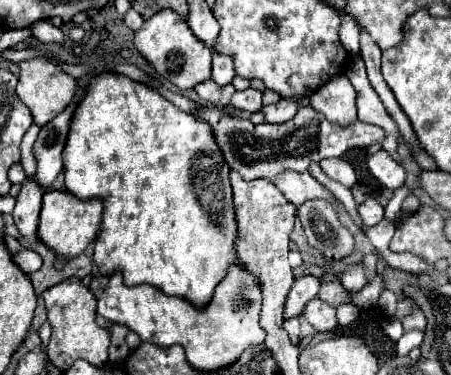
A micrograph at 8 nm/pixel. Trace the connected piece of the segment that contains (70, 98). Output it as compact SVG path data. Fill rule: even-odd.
M36 58L36 60L30 60L30 62L20 62L18 68L20 68L20 76L18 76L16 94L30 108L34 124L46 126L46 122L56 118L62 110L66 110L66 106L70 106L70 102L74 102L76 80L72 76L64 74L54 64Z

